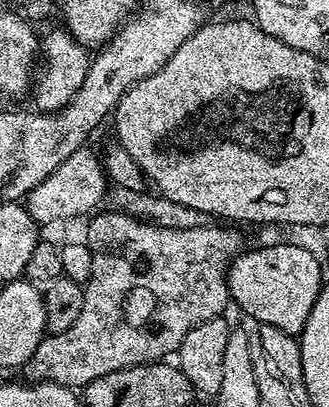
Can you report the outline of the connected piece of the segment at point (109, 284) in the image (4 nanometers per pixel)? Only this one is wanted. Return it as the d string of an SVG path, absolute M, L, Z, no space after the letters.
M99 210L89 220L89 242L92 244L90 277L84 284L84 305L80 309L80 317L76 317L67 331L47 334L39 339L34 355L24 366L31 380L81 389L96 381L96 377L116 373L123 367L138 367L142 363L165 360L177 352L192 328L209 319L219 318L226 303L228 307L231 302L226 272L232 257L243 250L240 232L229 231L226 225L164 228L121 210L109 210Z

